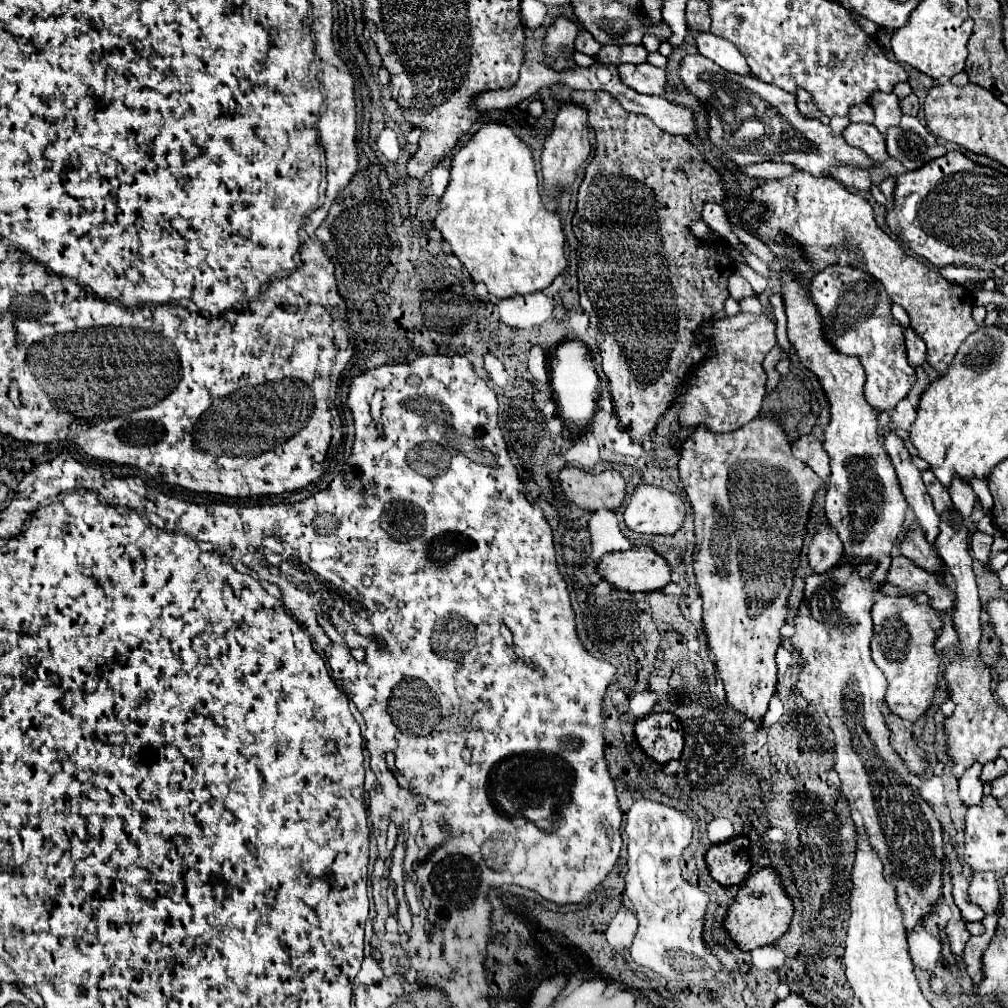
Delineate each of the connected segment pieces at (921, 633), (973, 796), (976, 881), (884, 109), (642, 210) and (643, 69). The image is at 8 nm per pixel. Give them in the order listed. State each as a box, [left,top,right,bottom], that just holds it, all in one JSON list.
[[871,596,943,722],[959,764,983,806],[969,872,999,914],[869,92,901,134],[573,92,733,442],[619,62,665,94]]

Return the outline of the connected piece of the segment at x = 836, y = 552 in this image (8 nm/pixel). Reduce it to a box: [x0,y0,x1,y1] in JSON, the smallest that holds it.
[807,524,843,572]

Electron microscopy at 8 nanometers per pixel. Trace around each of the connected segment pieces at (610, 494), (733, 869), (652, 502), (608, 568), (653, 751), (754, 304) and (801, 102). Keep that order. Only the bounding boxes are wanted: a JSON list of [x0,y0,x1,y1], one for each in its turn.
[[559,466,625,512],[705,836,751,886],[625,486,685,534],[597,546,671,592],[635,712,683,764],[739,296,775,322],[795,88,830,124]]

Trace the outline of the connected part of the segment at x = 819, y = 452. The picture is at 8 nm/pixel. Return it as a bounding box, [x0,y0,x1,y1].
[793,434,829,486]

